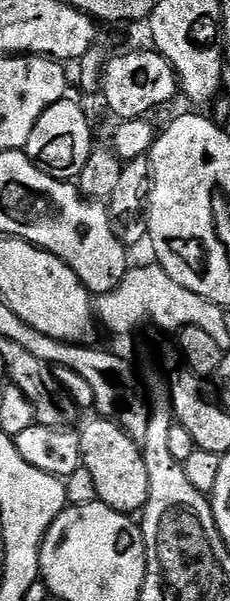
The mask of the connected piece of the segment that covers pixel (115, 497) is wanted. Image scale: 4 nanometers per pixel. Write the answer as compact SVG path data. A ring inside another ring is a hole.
M97 417L95 421L79 431L83 469L88 470L94 479L99 501L123 514L135 515L143 511L150 492L141 443L134 441L117 422L109 422L102 417Z

